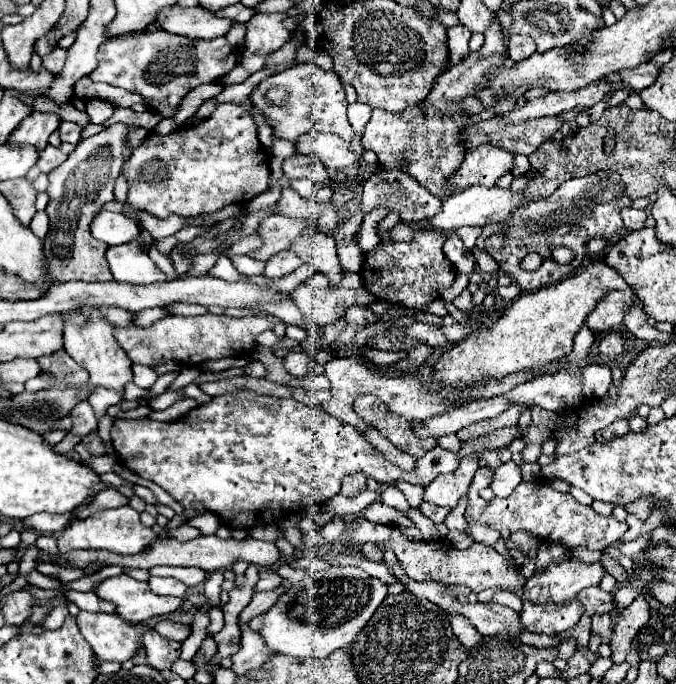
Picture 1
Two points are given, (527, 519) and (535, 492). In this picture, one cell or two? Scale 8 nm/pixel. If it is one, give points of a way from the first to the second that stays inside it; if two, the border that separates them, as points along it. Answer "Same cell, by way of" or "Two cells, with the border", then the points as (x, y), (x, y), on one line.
Same cell, by way of (529, 511)

